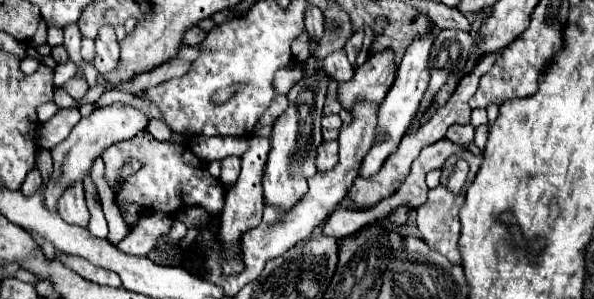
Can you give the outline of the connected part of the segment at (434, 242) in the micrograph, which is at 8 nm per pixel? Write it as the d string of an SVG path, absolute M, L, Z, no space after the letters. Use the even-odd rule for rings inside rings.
M460 151L460 153L452 155L452 157L444 163L444 167L442 167L440 185L438 185L436 189L430 189L428 201L416 209L416 213L418 213L418 229L420 229L422 239L424 239L432 249L436 249L436 251L440 251L444 257L448 257L452 263L460 263L460 251L458 251L460 219L458 219L458 211L460 211L460 207L464 205L464 191L466 191L466 187L474 181L474 175L476 175L480 163L482 163L482 157L474 157L472 153L466 153L466 151ZM454 159L460 159L460 161L464 159L464 161L468 161L468 165L470 165L470 173L468 173L466 185L462 187L460 193L450 193L450 189L448 189L448 177L452 175L454 165L456 165Z

